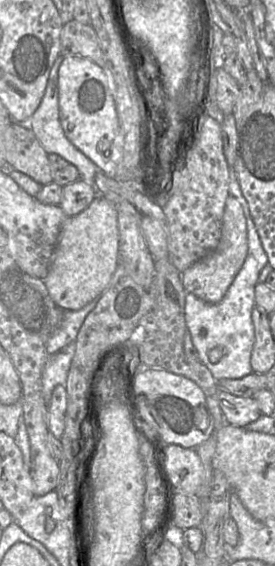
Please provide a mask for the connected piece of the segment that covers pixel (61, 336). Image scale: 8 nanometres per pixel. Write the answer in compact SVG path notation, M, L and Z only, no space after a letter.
M99 297L89 302L79 310L63 311L63 319L58 329L53 333L47 342L47 352L54 354L75 341L86 316L95 308Z

